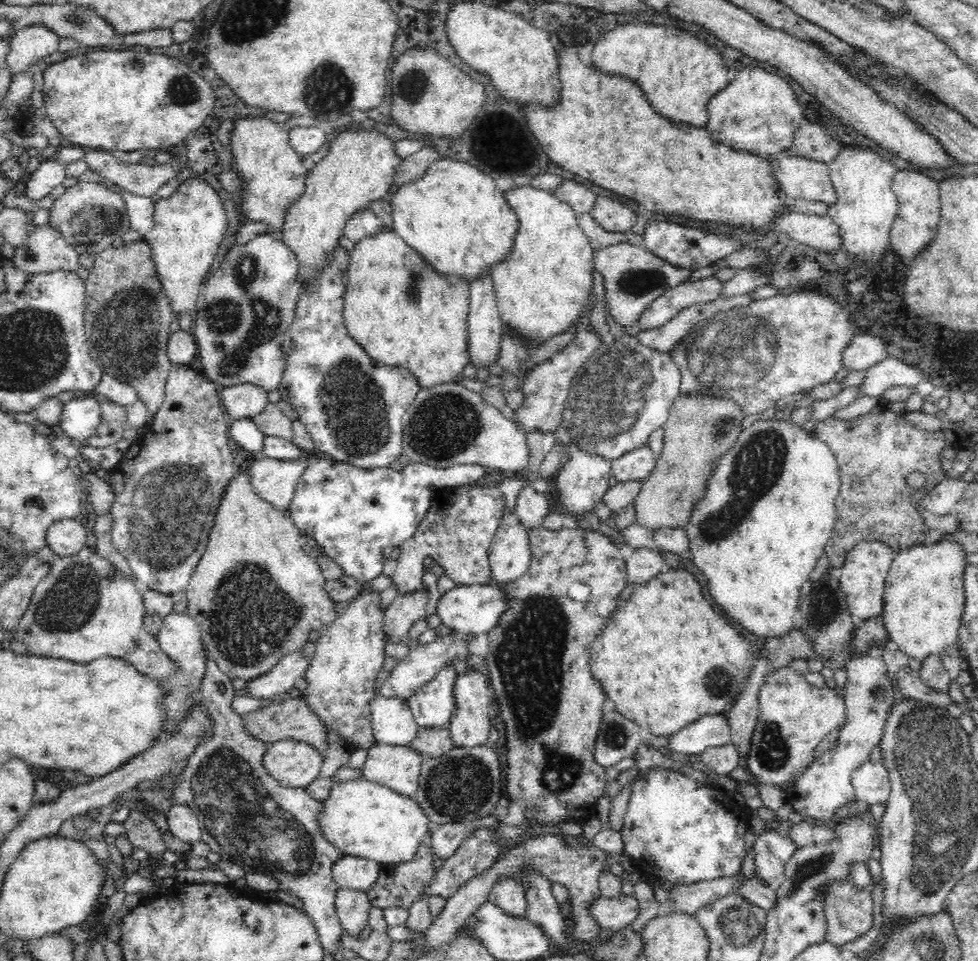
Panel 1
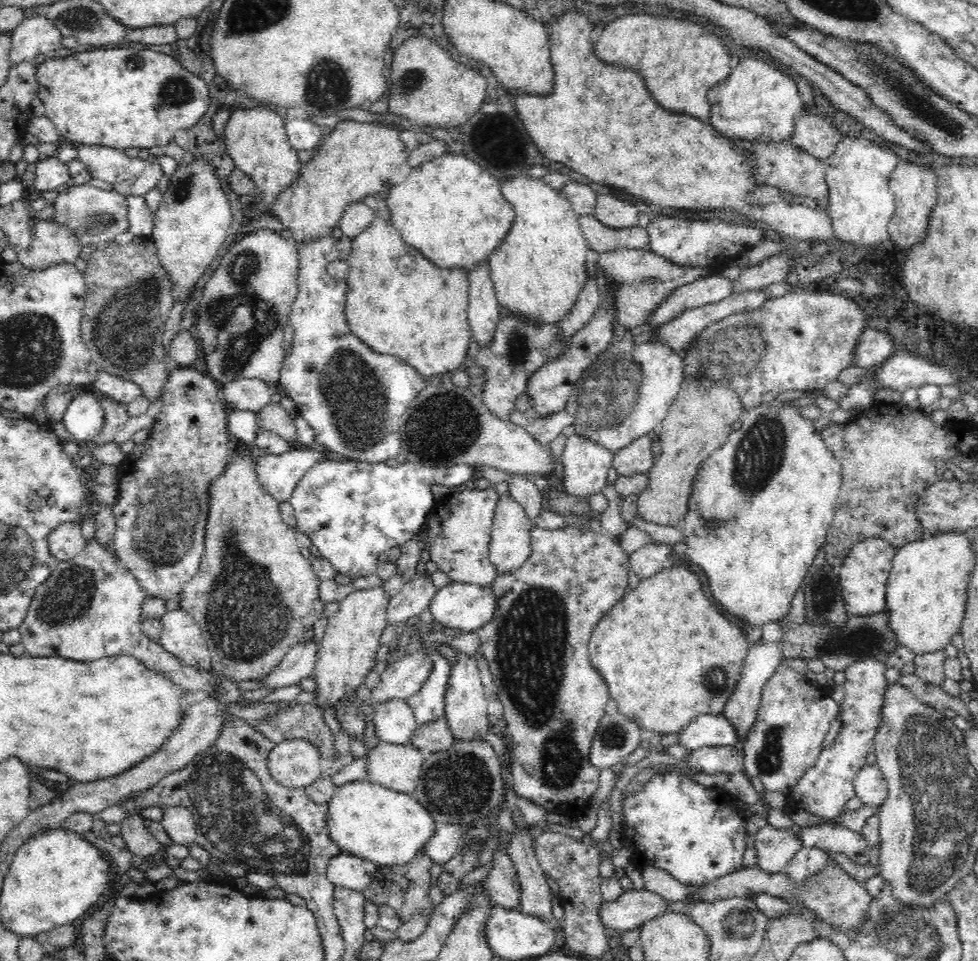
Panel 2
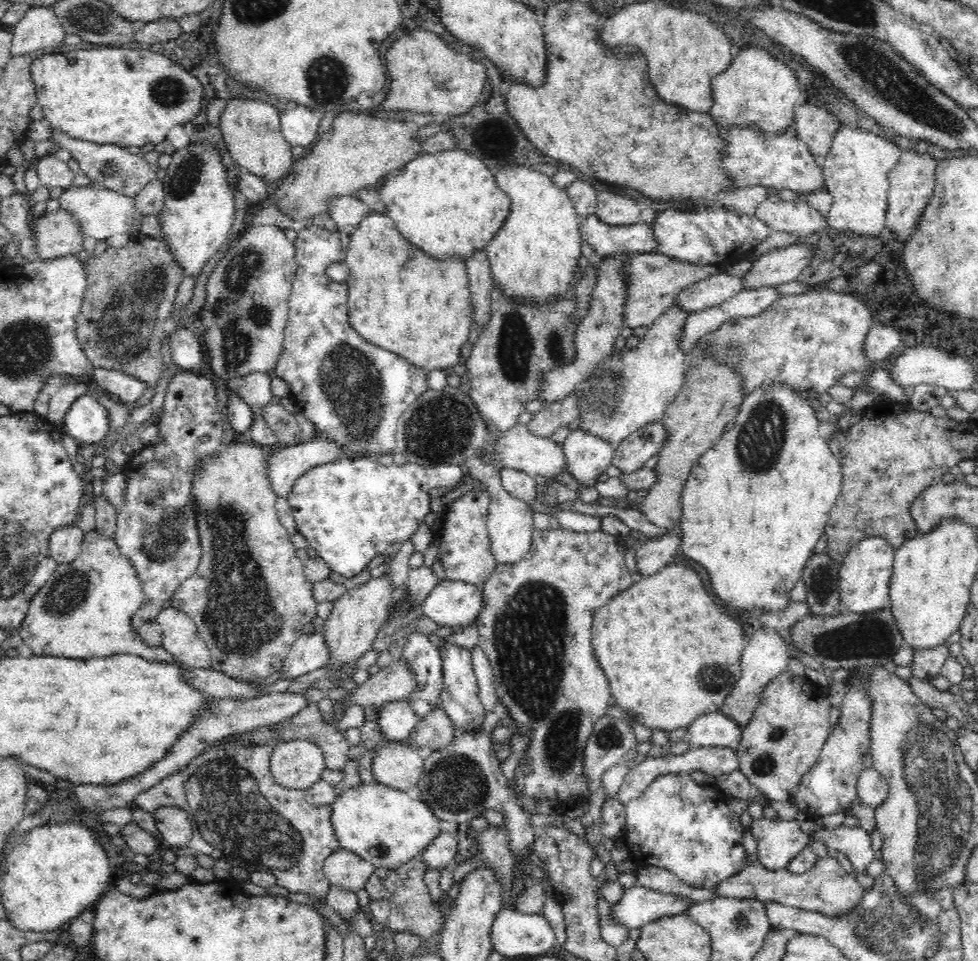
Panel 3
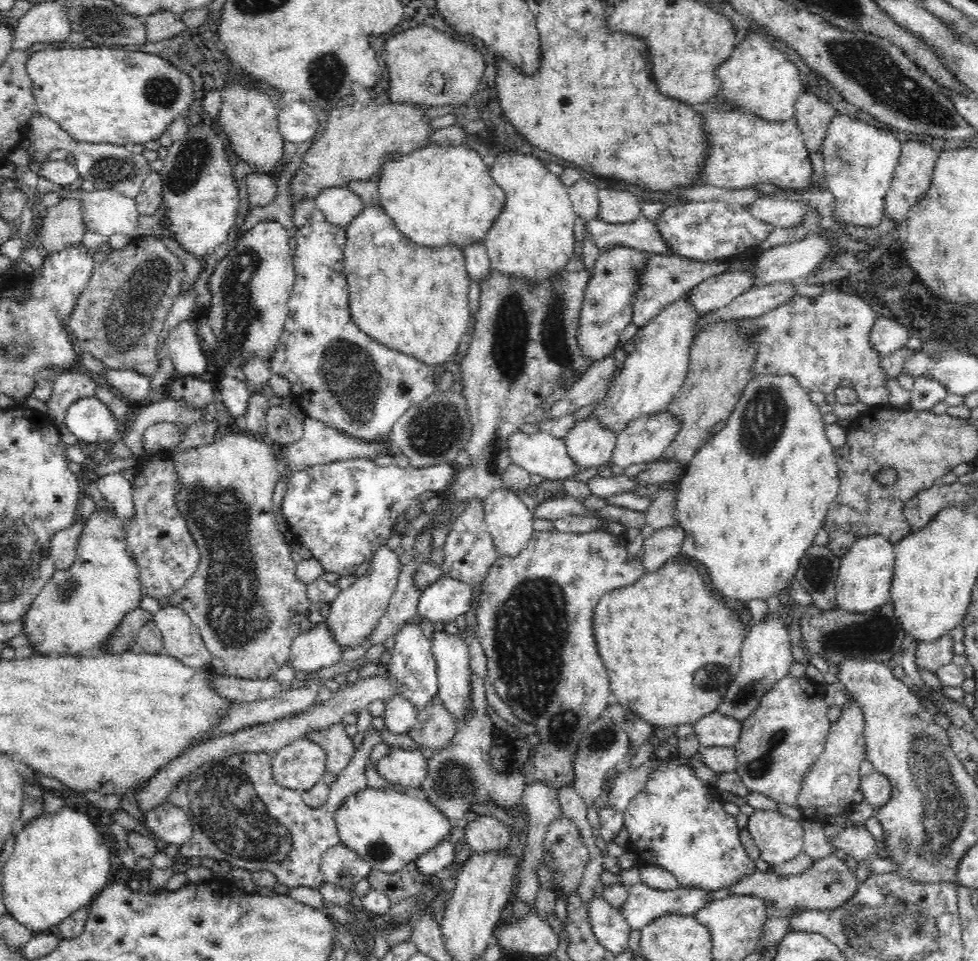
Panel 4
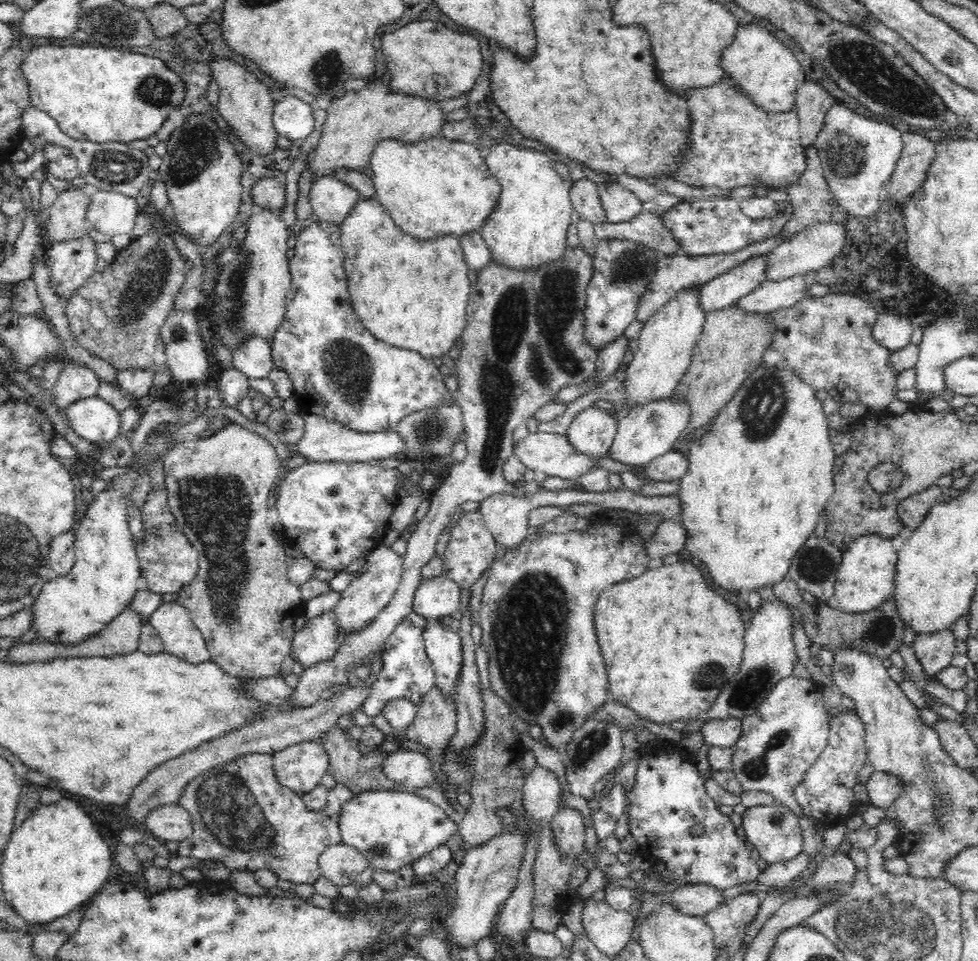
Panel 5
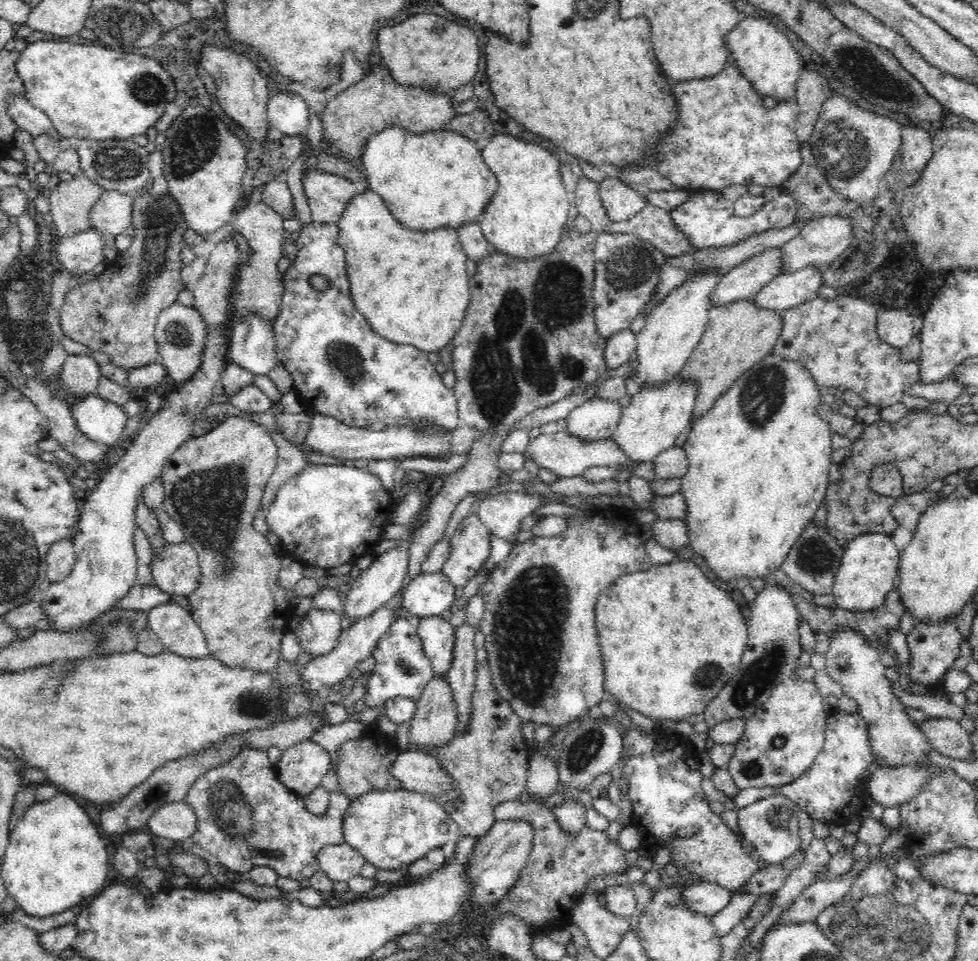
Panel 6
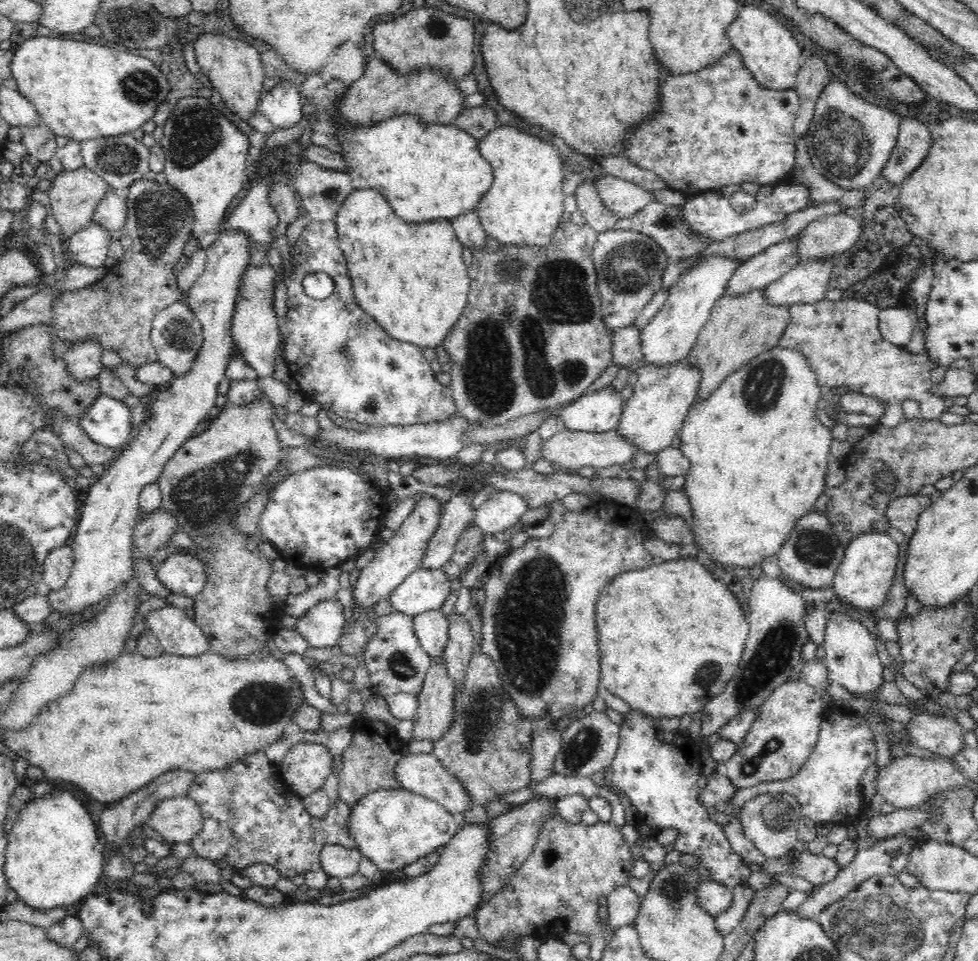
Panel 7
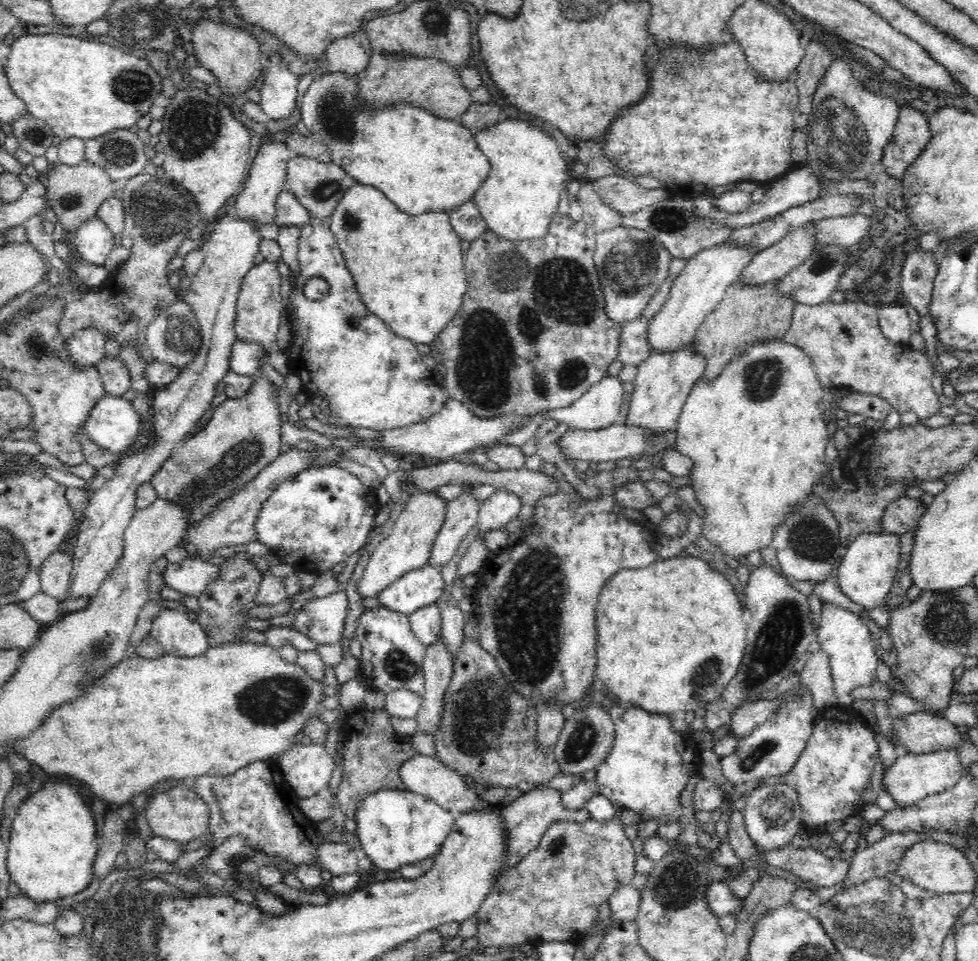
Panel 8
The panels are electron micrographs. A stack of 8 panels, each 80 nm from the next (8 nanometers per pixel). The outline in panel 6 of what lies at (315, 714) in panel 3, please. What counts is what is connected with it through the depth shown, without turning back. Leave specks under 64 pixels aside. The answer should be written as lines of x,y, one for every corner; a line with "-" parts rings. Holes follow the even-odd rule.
376,723
364,724
364,734
356,740
348,740
338,749
338,765
336,768
339,790
350,799
356,800
367,792
382,790
398,790
401,783
391,775
391,764
403,752
396,739
375,728

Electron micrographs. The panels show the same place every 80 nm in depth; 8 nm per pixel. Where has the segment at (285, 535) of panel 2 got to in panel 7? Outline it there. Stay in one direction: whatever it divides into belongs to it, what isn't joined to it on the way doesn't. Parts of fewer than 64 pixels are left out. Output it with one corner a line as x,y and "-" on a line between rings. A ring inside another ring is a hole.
261,392
260,397
250,400
249,404
224,406
212,424
200,434
189,438
168,460
156,484
162,494
163,507
172,512
179,522
179,530
184,531
196,543
197,556
207,564
208,580
205,588
197,594
195,600
195,624
205,632
210,641
211,650
228,658
244,658
254,652
267,650
266,638
272,639
279,629
278,618
287,611
287,602
274,602
270,599
266,584
272,574
270,559
258,551
261,540
244,537
236,533
230,524
236,516
236,510
261,488
268,474
276,468
283,458
283,448
278,433
273,426
275,406

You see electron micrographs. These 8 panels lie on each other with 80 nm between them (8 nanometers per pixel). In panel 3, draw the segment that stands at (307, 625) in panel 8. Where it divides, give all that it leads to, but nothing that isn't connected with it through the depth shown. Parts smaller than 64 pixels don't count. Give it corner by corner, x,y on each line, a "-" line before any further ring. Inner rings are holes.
324,632
302,634
292,643
280,671
283,676
295,680
322,668
328,660
328,648

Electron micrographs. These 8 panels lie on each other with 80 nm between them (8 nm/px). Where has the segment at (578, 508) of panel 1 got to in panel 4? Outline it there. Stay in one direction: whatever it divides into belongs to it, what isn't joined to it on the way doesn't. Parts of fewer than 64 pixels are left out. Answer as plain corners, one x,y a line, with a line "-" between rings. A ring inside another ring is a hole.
583,412
563,439
570,456
581,468
609,462
616,444
615,432
602,425
596,417
586,419

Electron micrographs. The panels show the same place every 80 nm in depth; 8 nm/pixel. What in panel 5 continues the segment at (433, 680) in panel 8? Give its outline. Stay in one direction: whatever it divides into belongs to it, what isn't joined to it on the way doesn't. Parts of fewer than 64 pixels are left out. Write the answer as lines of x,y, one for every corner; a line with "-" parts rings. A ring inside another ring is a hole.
434,684
417,705
415,719
405,733
410,740
422,746
442,751
456,734
456,722
454,700

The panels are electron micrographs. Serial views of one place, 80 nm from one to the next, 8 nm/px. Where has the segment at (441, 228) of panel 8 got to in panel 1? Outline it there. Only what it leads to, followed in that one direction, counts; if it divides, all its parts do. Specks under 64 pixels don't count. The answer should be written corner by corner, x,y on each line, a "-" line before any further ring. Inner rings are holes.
378,228
376,234
354,243
345,275
343,317
350,336
380,366
406,368
418,380
420,388
433,388
454,380
470,363
468,315
469,282
436,271
392,228

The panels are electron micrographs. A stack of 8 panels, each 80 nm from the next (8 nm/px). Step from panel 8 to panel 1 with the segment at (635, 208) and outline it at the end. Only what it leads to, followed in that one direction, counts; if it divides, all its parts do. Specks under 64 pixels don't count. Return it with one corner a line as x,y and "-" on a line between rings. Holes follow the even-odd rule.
600,195
596,197
590,213
602,228
610,232
630,231
637,218
636,210
630,206

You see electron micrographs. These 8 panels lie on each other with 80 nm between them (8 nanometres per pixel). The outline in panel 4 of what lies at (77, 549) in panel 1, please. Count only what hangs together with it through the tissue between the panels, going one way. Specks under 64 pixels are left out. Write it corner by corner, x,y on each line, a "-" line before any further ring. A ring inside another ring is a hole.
76,522
52,537
48,558
54,560
55,570
68,570
74,564
80,532
82,522

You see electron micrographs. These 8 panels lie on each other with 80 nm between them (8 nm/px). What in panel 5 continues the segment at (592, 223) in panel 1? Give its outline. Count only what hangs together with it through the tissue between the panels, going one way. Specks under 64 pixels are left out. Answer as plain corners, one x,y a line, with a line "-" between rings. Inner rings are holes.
643,209
632,220
620,223
603,222
593,226
596,238
625,238
653,248
661,256
683,253
680,243
664,224
663,216

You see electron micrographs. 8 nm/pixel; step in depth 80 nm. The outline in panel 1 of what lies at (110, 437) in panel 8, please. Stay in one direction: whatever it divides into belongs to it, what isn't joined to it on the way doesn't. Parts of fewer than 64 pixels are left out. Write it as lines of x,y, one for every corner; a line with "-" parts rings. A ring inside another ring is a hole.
87,394
66,403
59,425
70,438
85,444
101,422
102,412
99,397

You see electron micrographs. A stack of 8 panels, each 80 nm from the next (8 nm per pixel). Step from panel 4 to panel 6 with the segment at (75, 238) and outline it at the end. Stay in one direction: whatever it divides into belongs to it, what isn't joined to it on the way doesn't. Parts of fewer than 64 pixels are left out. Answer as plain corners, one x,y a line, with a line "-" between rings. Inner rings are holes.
81,172
74,175
69,181
57,182
56,188
50,191
49,207
53,216
53,234
57,240
70,236
76,236
79,232
84,232
90,228
90,213
96,201
102,196
104,188
95,180
88,178

